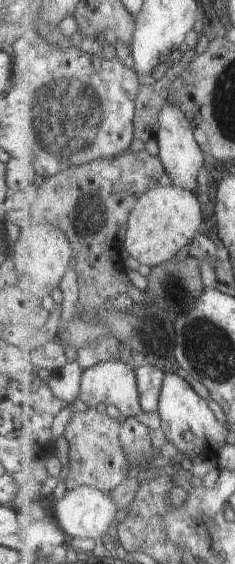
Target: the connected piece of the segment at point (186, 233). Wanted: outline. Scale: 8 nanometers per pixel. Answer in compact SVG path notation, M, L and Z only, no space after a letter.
M175 183L148 191L135 208L127 233L127 252L141 264L151 267L173 260L199 234L203 225L203 205L199 192Z

